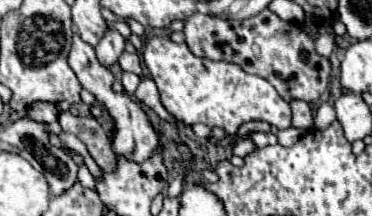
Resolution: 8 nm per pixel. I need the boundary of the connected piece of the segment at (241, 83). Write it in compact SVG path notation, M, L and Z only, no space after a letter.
M154 36L144 46L144 64L146 64L150 76L154 78L156 86L160 90L160 100L162 100L164 108L176 120L184 122L186 126L192 126L192 124L198 124L198 122L206 124L210 128L218 126L218 128L224 130L224 136L232 138L236 134L236 130L240 128L240 124L248 122L248 120L266 120L276 128L289 128L292 124L290 104L274 90L274 86L260 76L244 72L234 62L198 58L190 52L190 48L186 44L176 44L168 36Z

